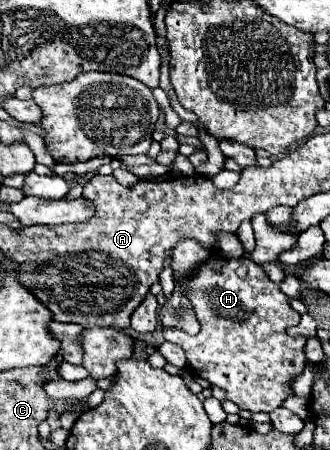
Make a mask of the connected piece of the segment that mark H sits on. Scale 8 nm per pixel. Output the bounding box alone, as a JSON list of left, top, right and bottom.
[163,256,305,412]

